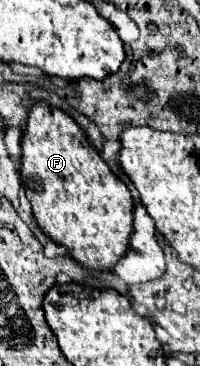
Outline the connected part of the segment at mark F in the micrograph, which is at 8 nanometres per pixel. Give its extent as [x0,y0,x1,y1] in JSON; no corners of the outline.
[21,103,133,269]

